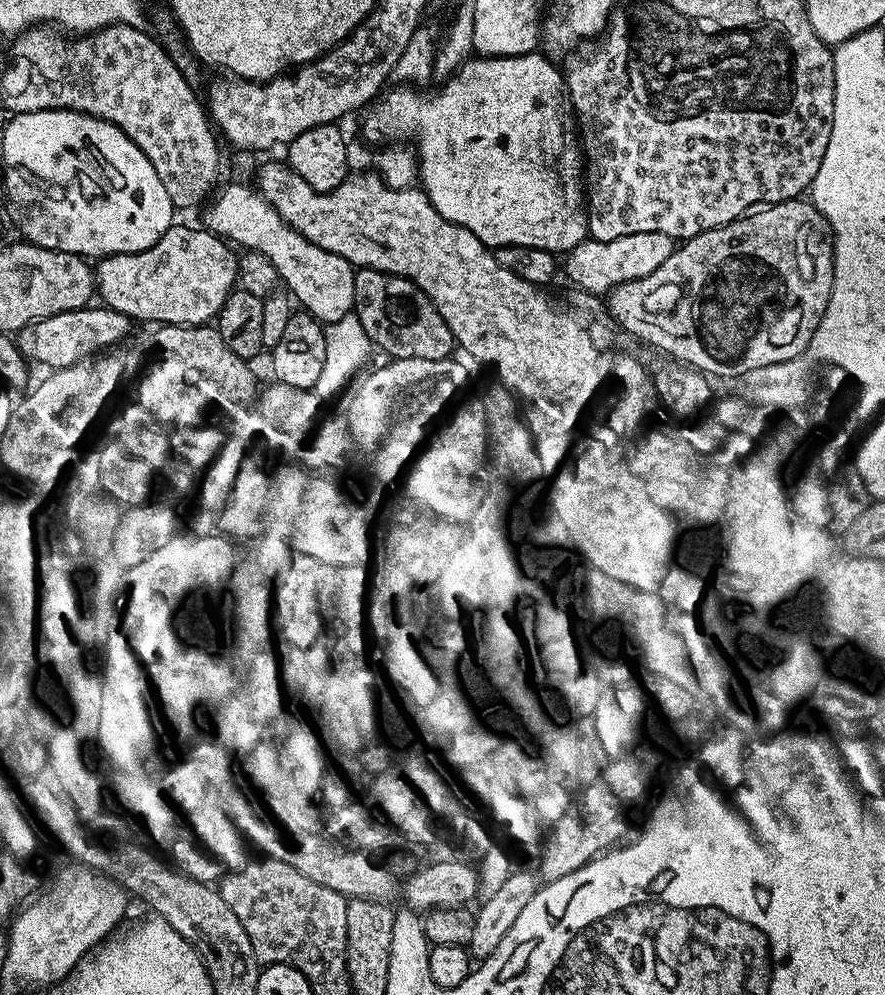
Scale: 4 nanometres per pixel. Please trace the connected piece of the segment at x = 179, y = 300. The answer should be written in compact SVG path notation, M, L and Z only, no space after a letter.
M204 226L170 227L146 250L103 257L94 268L98 296L107 307L126 314L133 322L157 320L155 323L160 326L207 325L220 315L221 306L237 283L237 253L227 247L232 249Z

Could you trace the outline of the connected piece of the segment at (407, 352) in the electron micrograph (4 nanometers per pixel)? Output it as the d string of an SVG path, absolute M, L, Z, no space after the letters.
M361 268L355 273L354 314L362 322L366 334L373 345L389 357L426 358L427 360L447 360L453 355L454 341L450 326L438 314L424 291L417 288L404 276L391 276L373 268Z

